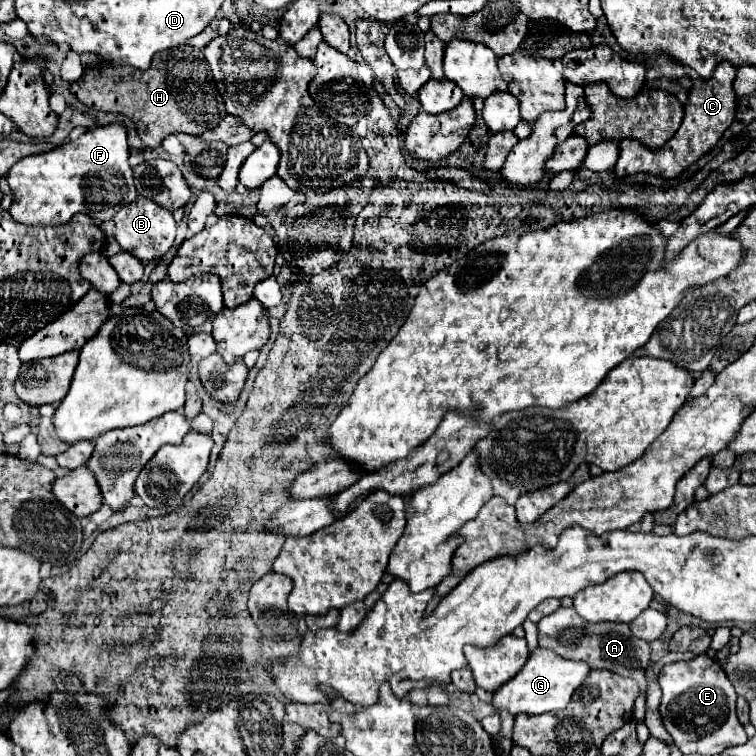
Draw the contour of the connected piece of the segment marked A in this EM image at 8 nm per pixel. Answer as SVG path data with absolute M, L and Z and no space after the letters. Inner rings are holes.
M558 607L538 623L538 645L548 647L560 657L586 661L592 669L608 669L622 677L636 679L644 691L644 671L650 663L650 645L632 635L626 623L590 623L582 619L574 607Z

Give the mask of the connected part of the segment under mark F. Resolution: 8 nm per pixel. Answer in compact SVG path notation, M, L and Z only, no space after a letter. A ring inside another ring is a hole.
M122 123L96 127L76 141L64 143L48 153L22 157L6 175L12 189L12 205L8 211L24 225L60 225L70 221L76 213L108 221L126 201L136 199L128 157L128 131Z

